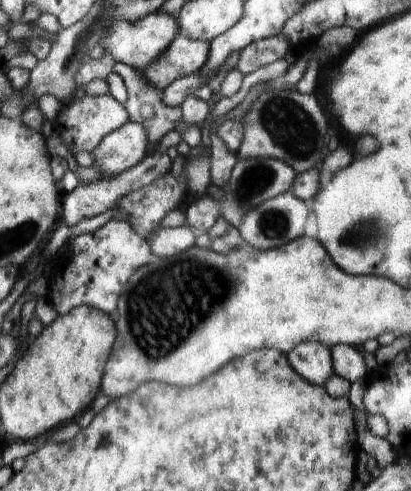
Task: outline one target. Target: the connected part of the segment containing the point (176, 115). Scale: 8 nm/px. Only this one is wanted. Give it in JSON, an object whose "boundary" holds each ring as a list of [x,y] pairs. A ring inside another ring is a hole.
{"boundary":[[[115,62],[114,66],[112,66],[112,72],[116,72],[116,74],[122,78],[124,86],[126,86],[126,90],[128,90],[128,98],[126,98],[124,108],[126,112],[128,112],[130,120],[136,124],[140,124],[140,126],[146,130],[146,136],[148,136],[147,150],[157,149],[163,137],[168,134],[168,132],[176,130],[175,127],[182,121],[182,110],[180,110],[180,106],[174,108],[164,106],[164,104],[162,104],[162,94],[164,91],[156,88],[156,86],[152,86],[152,84],[148,84],[148,82],[144,82],[139,71],[135,68]]]}

